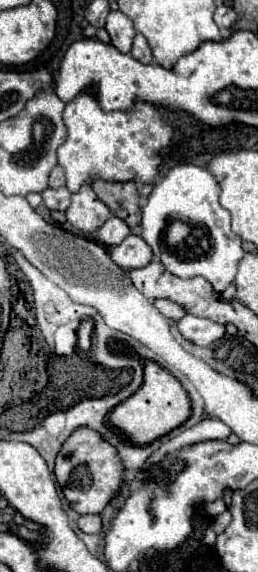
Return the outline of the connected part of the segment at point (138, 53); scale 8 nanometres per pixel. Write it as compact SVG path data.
M136 33L130 55L132 55L134 59L138 59L140 63L152 63L152 61L154 61L152 51L150 51L150 45L148 45L148 41L144 39L144 35L142 35L142 33Z

